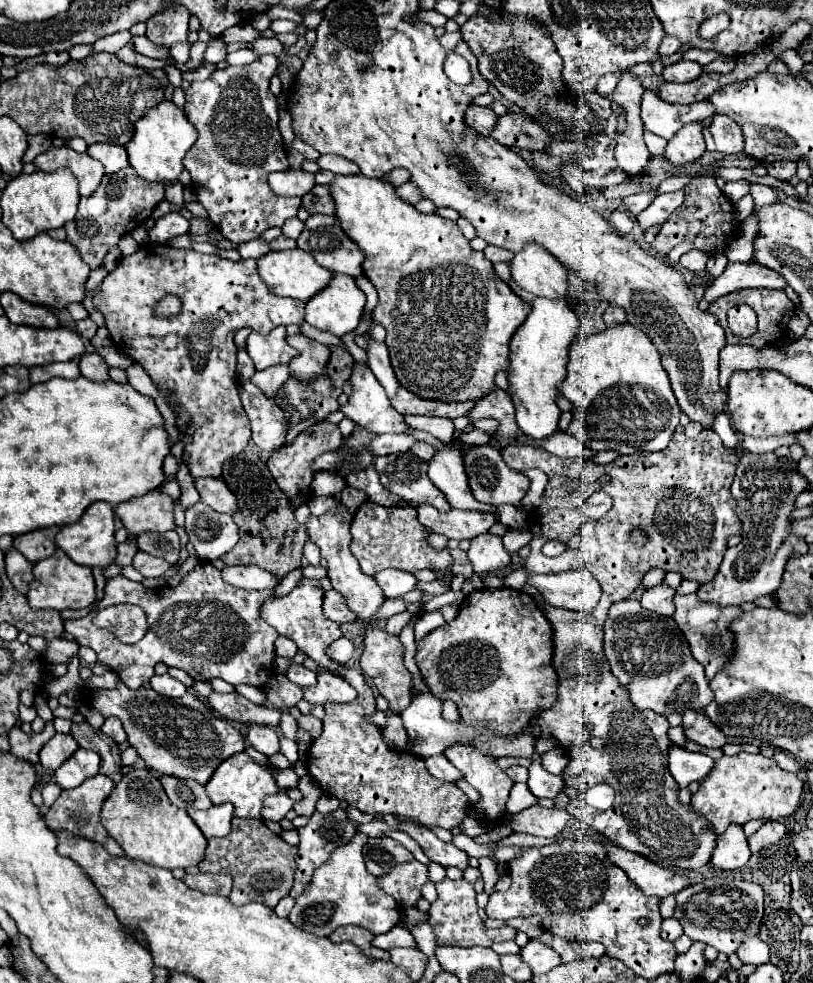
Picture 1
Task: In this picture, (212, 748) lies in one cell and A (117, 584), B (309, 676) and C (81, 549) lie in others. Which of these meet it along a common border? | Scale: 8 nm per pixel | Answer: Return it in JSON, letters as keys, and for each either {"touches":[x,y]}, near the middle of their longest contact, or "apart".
{"A":{"touches":[130,687]},"B":"apart","C":"apart"}

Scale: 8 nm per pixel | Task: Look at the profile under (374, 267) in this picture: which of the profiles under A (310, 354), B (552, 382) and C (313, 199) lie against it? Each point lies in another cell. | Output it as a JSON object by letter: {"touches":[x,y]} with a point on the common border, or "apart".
{"A":"apart","B":{"touches":[512,336]},"C":{"touches":[332,199]}}

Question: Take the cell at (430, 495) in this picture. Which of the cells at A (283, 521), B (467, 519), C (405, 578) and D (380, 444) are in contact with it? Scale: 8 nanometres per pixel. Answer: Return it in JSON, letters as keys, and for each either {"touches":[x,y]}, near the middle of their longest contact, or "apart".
{"A":"apart","B":{"touches":[433,507]},"C":"apart","D":{"touches":[392,453]}}

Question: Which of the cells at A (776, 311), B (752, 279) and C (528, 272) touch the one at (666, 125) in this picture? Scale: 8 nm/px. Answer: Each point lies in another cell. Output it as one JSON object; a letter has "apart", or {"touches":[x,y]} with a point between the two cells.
{"A":"apart","B":"apart","C":"apart"}

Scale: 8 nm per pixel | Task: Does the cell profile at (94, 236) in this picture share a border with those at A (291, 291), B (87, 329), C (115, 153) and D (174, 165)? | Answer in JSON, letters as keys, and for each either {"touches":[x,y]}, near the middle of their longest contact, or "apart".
{"A":"apart","B":"apart","C":{"touches":[118,170]},"D":{"touches":[143,177]}}

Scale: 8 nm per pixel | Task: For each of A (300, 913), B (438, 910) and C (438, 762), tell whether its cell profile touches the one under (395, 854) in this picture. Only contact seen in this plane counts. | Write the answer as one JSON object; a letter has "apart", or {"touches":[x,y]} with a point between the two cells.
{"A":{"touches":[370,872]},"B":"apart","C":"apart"}

